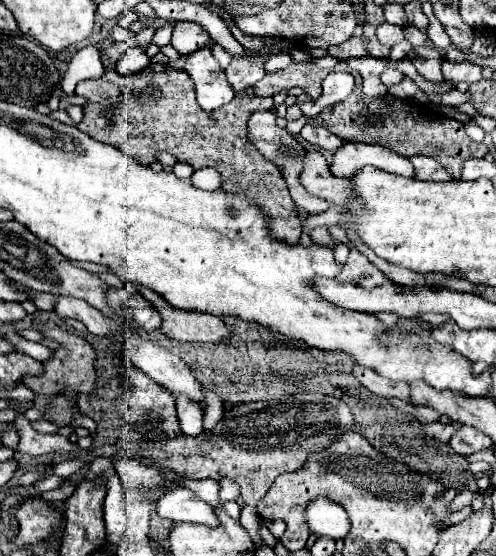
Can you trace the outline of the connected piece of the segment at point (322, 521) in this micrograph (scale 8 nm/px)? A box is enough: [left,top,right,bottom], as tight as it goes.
[308,498,348,540]

